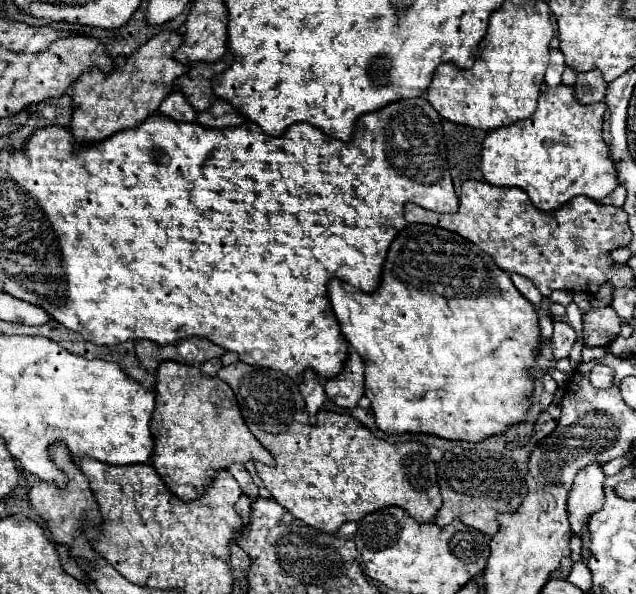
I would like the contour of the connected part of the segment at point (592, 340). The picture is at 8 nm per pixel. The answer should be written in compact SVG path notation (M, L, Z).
M612 307L592 309L582 315L582 341L586 347L606 347L620 333L620 317Z

